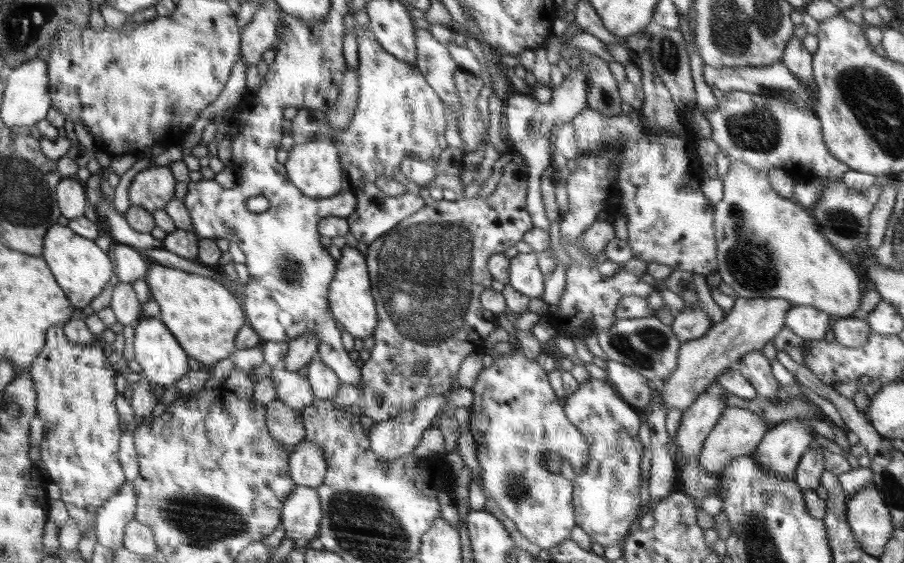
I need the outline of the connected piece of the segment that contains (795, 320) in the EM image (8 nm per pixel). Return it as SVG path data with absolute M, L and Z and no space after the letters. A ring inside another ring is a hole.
M794 305L785 314L785 326L794 334L810 340L825 338L834 320L829 314L811 306Z

